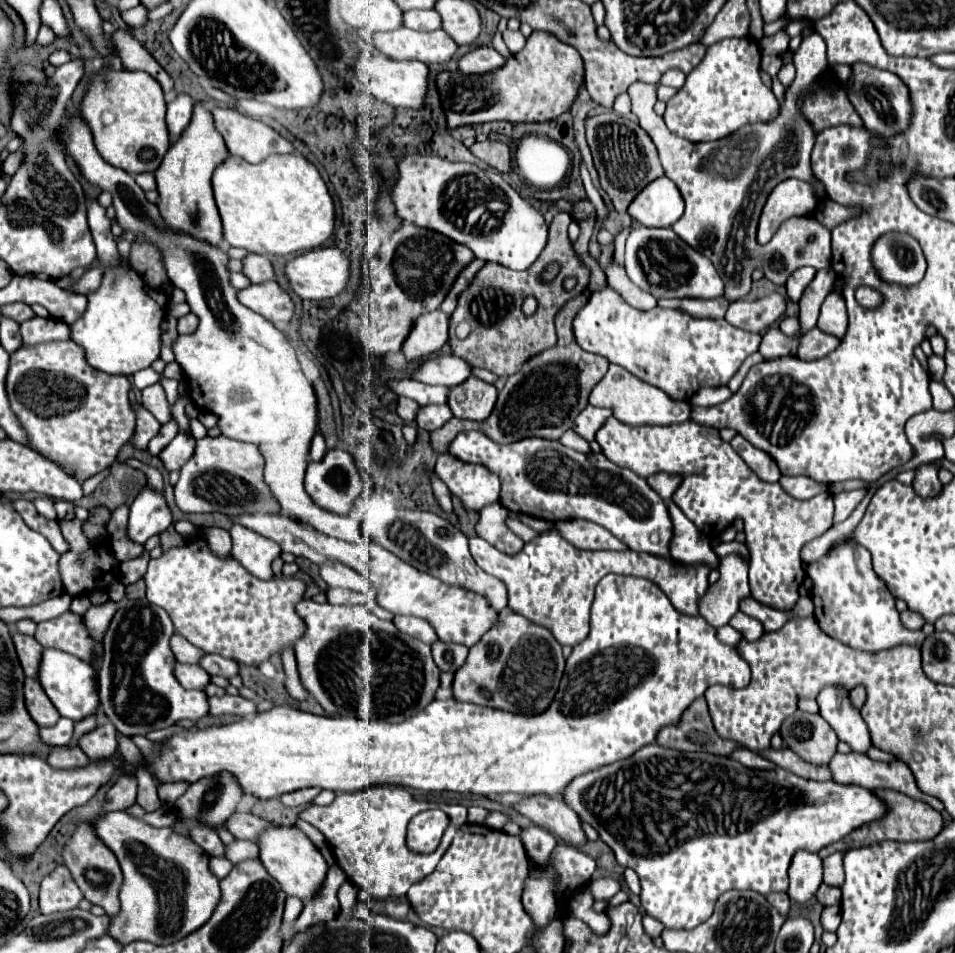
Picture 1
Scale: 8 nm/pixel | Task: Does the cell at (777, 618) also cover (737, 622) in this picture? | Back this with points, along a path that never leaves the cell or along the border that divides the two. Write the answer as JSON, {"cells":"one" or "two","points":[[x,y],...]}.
{"cells":"two","points":[[741,612],[760,621],[764,626],[765,632]]}

